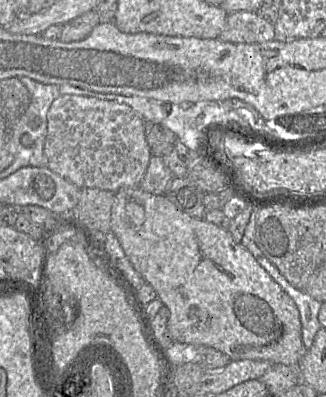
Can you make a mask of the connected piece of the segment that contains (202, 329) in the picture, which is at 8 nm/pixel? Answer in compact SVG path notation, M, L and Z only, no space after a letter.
M139 186L122 188L115 193L115 198L111 214L111 231L116 235L124 253L134 268L143 276L145 282L155 289L157 298L168 308L170 315L167 322L167 330L174 342L212 347L227 355L231 361L250 359L269 361L273 365L298 365L306 349L302 343L301 322L294 301L272 279L266 270L259 265L248 249L234 241L228 230L220 228L206 220L193 218L180 211L165 195L150 194Z

